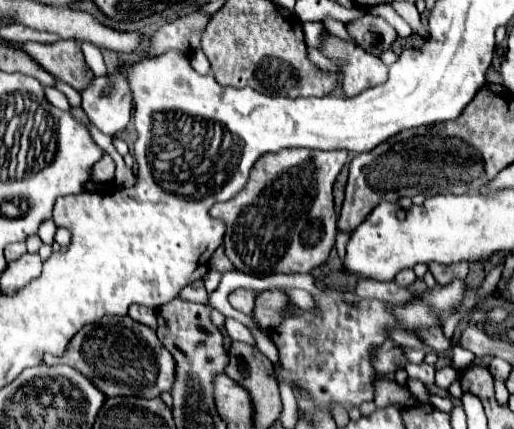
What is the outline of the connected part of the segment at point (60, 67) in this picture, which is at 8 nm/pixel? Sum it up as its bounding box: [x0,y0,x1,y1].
[17,40,93,90]

